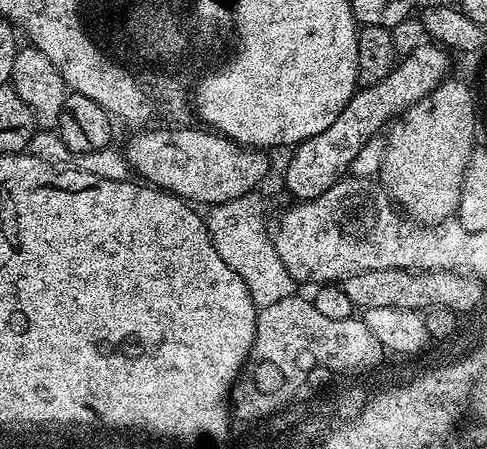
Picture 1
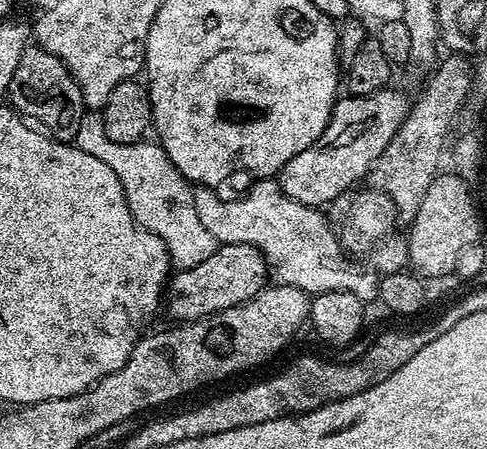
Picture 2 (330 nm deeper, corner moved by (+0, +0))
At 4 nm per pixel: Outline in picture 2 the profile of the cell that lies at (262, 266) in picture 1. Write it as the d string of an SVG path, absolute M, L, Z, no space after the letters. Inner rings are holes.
M85 111L82 122L78 122L76 147L86 154L94 154L101 162L106 162L114 174L118 174L118 182L122 182L122 190L126 202L132 211L132 219L141 228L150 230L162 242L168 251L168 259L177 269L198 266L217 250L216 239L202 222L198 222L198 210L194 210L193 189L184 175L170 162L159 143L141 142L139 144L123 144L110 142L104 129L104 118L99 111Z

